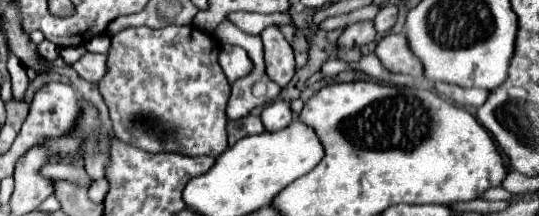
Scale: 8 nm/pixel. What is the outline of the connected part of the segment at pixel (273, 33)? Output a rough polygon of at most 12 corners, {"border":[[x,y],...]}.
{"border":[[274,25],[260,37],[268,77],[286,87],[294,75],[290,43]]}

